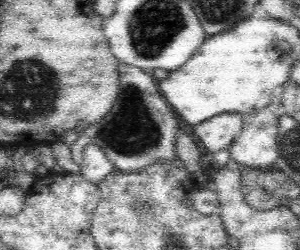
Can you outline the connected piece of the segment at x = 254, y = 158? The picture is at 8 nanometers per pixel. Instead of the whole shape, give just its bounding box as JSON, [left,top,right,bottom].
[226,87,283,170]

